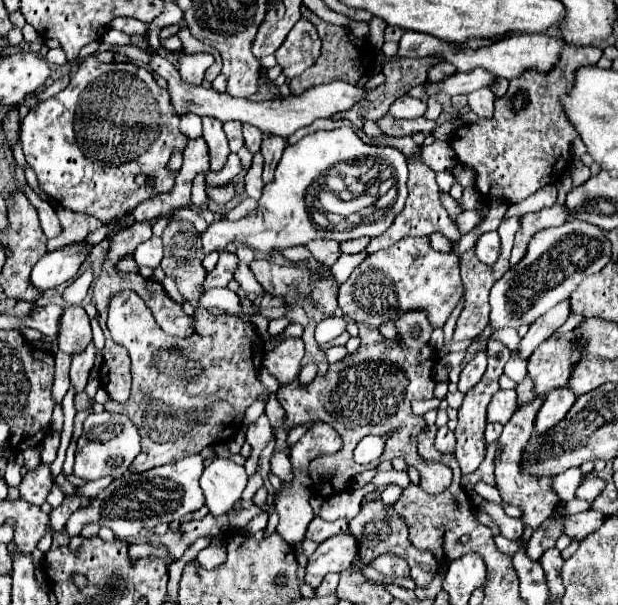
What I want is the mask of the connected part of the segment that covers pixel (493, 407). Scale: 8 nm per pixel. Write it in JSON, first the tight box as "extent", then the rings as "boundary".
{"extent":[488,389,518,425],"boundary":[[[500,389],[488,405],[488,421],[498,421],[498,423],[506,425],[506,421],[510,421],[510,417],[518,409],[518,401],[514,401],[514,397],[516,397],[514,389],[510,389],[510,391]]]}

